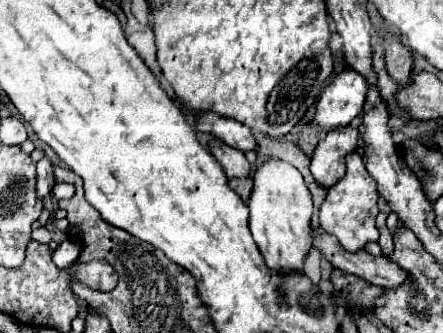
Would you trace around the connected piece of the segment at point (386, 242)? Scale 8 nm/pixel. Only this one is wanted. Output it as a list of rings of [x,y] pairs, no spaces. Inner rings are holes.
[[[379,213],[379,215],[377,215],[377,229],[379,229],[379,233],[381,233],[381,237],[379,237],[377,243],[381,245],[383,255],[389,255],[389,253],[393,251],[393,237],[391,237],[387,225],[385,225],[385,219],[387,219],[385,213]]]

